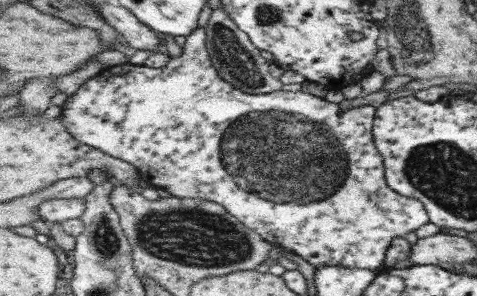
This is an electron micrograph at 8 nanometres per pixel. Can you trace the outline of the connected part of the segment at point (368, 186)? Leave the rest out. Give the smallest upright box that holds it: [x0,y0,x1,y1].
[61,27,430,271]

